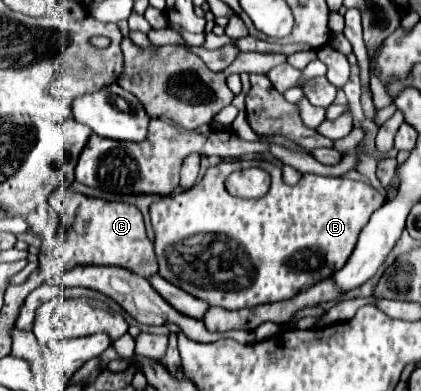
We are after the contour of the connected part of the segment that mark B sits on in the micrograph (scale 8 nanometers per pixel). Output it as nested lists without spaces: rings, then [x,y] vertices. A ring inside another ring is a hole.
[[[268,160],[222,162],[214,168],[208,168],[204,178],[188,192],[164,196],[150,206],[150,218],[156,232],[154,248],[160,266],[158,274],[188,294],[206,300],[210,306],[222,306],[226,310],[280,302],[338,272],[348,262],[362,226],[382,204],[384,196],[378,190],[374,190],[370,184],[350,178],[332,178],[304,172],[296,186],[288,186],[282,182],[280,166]],[[248,166],[260,166],[272,176],[272,186],[266,196],[244,200],[228,194],[224,186],[226,176],[232,170]]]

